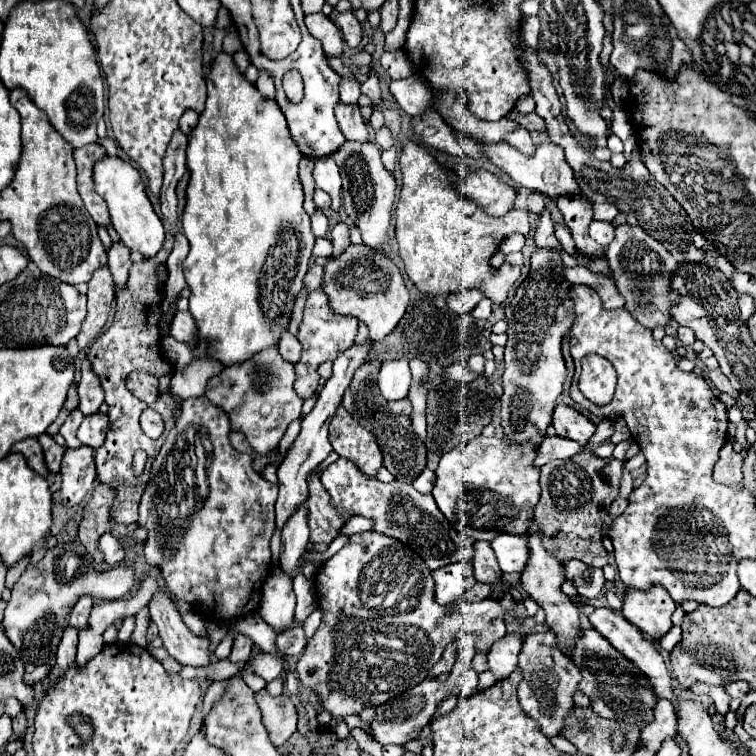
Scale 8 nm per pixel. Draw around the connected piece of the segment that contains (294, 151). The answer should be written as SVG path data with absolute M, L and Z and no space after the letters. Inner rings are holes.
M221 51L213 59L211 73L207 75L207 107L189 135L189 185L185 189L181 227L191 243L191 251L183 261L183 273L191 289L191 315L197 321L199 339L209 341L209 355L223 365L241 363L261 349L277 345L279 335L289 325L289 315L295 297L301 291L315 245L297 175L301 157L303 153L293 141L277 101L265 99L237 69L233 57ZM273 245L283 245L281 249L289 251L269 251Z

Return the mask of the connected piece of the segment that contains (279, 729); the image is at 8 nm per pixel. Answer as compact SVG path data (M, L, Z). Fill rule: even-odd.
M265 689L257 691L255 699L263 713L263 725L267 727L271 743L275 747L281 747L297 731L295 709L291 709L291 697L289 695L273 697Z

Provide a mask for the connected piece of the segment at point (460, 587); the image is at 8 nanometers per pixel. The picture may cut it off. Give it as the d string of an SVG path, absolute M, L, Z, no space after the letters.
M461 561L461 563L449 563L447 567L435 569L435 601L447 609L455 609L461 603L471 603L477 599L483 599L489 595L489 591L483 591L483 583L479 583L473 577L473 563Z

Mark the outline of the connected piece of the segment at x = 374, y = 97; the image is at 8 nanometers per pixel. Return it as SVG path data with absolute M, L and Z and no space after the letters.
M371 73L371 77L365 83L361 83L361 93L367 95L375 107L381 103L381 89L379 89L379 79L375 73Z

